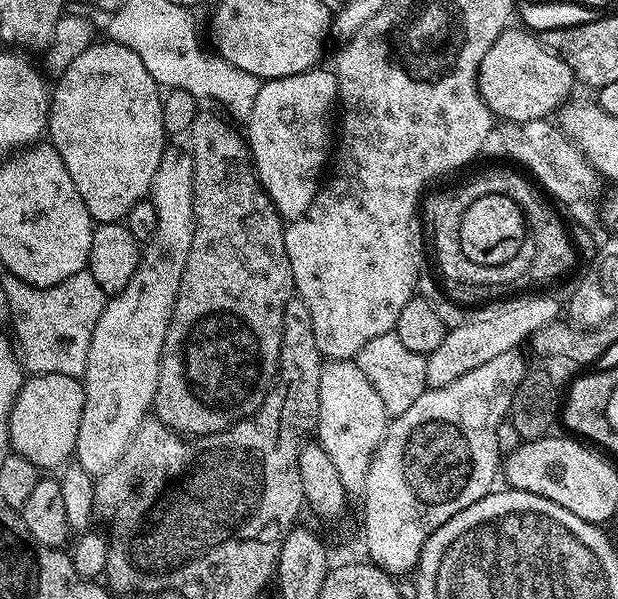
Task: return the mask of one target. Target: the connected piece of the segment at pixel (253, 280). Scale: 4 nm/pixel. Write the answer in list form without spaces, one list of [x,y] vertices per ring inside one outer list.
[[[208,109],[201,110],[194,117],[190,132],[196,224],[190,257],[186,257],[186,269],[182,269],[182,281],[170,317],[170,329],[166,329],[166,341],[162,345],[158,389],[152,402],[155,418],[185,437],[216,435],[238,421],[249,419],[264,404],[280,369],[284,314],[296,289],[290,257],[286,257],[285,220],[280,218],[260,184],[247,138],[224,119],[211,115]]]

